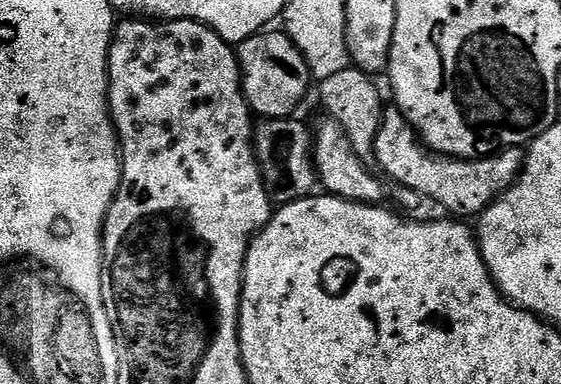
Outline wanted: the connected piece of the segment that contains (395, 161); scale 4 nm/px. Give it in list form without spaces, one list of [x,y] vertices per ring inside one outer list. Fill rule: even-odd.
[[[393,106],[384,109],[375,147],[375,160],[381,163],[382,170],[390,176],[394,185],[409,187],[423,198],[429,199],[430,196],[453,218],[480,217],[520,176],[521,167],[525,165],[525,154],[526,149],[518,146],[501,148],[476,160],[439,156],[421,143],[417,133],[405,121],[404,114]]]

